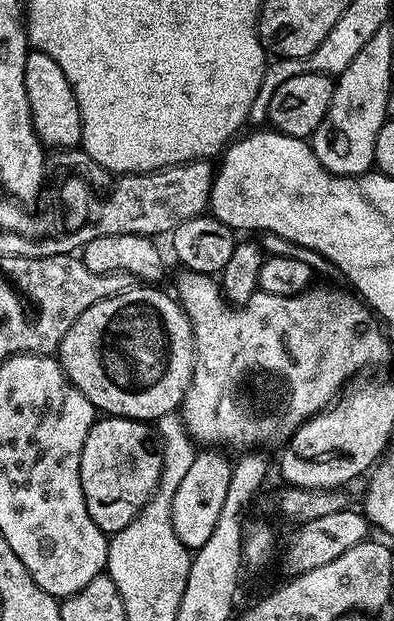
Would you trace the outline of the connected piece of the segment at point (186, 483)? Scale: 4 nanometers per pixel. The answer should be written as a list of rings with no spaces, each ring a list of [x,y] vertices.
[[[203,450],[191,462],[191,467],[179,490],[175,490],[175,502],[171,506],[171,518],[175,526],[175,534],[190,550],[201,548],[207,538],[210,538],[212,530],[222,513],[223,502],[226,501],[227,488],[230,485],[233,464],[221,450]]]

